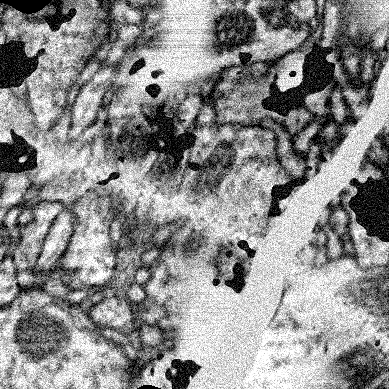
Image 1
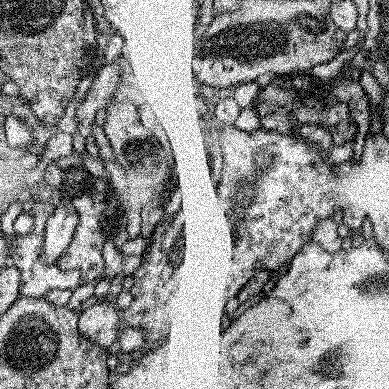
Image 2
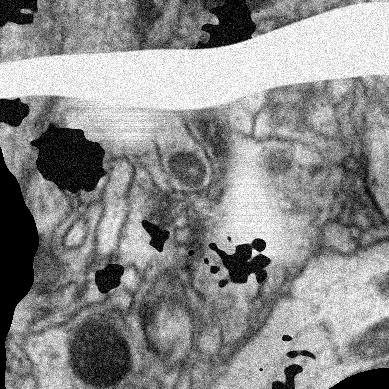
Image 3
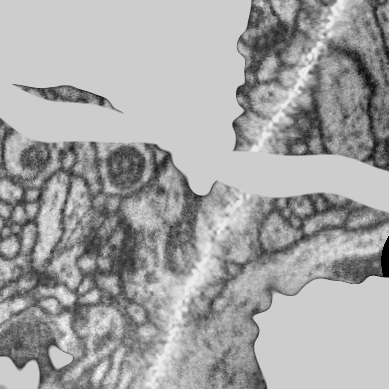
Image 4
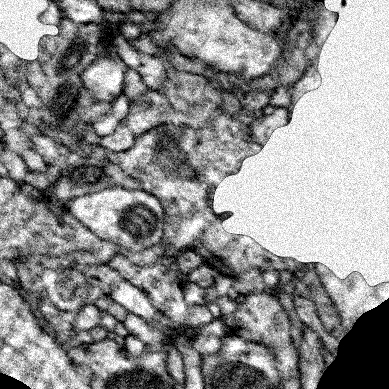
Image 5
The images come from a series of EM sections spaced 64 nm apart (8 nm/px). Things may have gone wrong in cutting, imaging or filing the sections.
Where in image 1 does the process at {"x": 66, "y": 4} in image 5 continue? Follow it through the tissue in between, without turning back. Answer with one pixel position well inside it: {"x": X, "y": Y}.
{"x": 304, "y": 8}

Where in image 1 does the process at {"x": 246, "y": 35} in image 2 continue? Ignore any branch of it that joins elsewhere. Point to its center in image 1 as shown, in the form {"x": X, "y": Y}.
{"x": 241, "y": 26}

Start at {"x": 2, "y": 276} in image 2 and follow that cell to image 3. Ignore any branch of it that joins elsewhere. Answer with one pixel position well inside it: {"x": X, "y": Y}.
{"x": 62, "y": 300}

